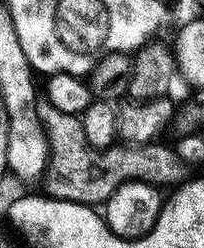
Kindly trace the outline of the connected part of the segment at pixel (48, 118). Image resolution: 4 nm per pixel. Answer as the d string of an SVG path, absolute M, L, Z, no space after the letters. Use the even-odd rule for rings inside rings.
M48 100L38 105L37 111L49 136L49 161L43 175L44 193L48 197L96 207L128 182L148 182L150 186L158 188L173 188L177 186L173 178L178 178L181 183L186 181L187 167L177 166L180 157L172 145L114 144L101 149L89 143L78 115L65 115Z

